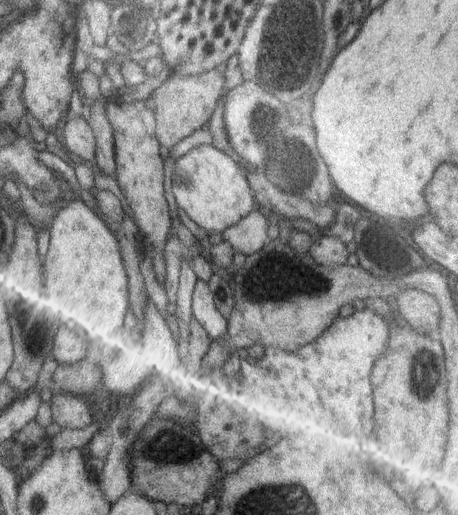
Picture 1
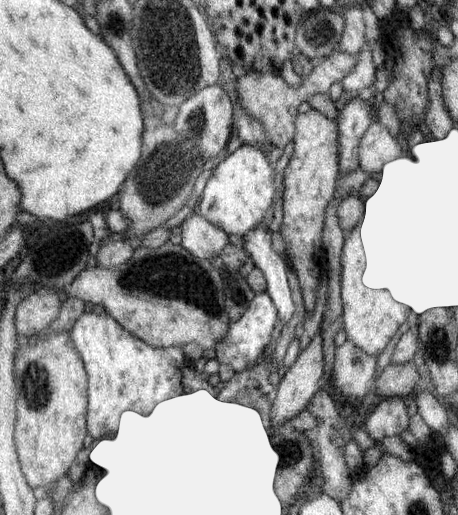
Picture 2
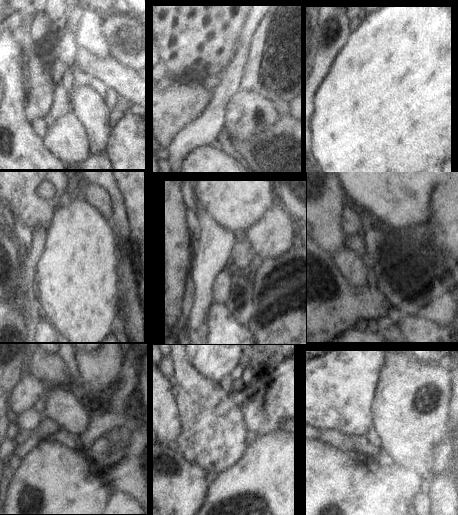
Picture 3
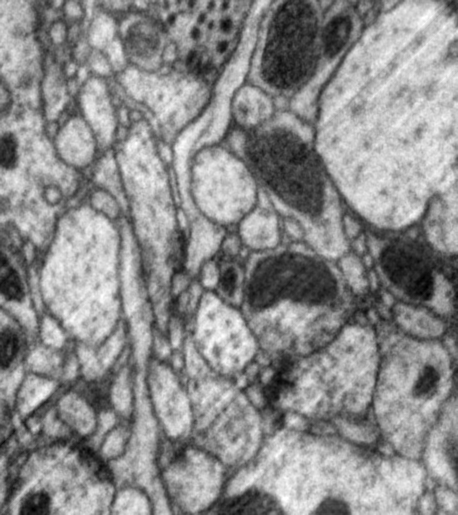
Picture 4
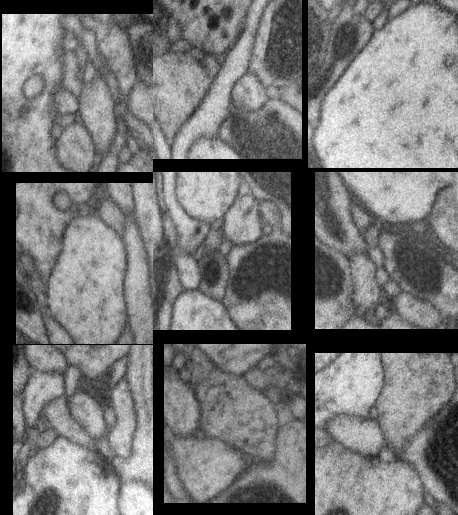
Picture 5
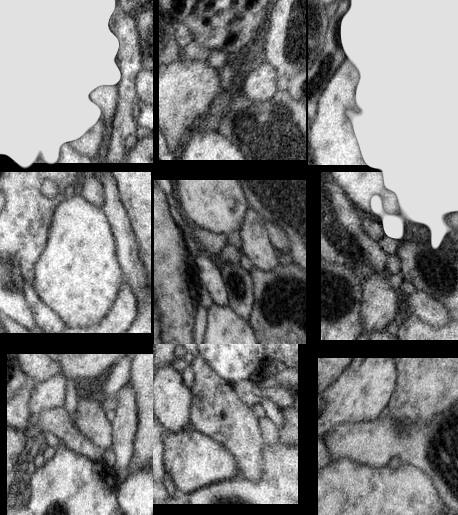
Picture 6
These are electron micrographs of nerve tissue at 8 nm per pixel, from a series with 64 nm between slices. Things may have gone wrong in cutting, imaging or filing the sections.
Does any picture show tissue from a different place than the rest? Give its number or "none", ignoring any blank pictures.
none

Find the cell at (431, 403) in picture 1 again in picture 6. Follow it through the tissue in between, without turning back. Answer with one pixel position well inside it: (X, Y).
(430, 379)

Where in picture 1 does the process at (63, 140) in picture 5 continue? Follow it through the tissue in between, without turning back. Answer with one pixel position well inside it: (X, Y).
(78, 139)

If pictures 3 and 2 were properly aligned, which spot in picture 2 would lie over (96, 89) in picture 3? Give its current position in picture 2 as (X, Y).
(351, 91)

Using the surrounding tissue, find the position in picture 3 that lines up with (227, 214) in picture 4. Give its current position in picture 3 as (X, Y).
(238, 215)

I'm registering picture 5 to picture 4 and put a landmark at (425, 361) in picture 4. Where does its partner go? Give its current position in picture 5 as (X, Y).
(428, 373)

